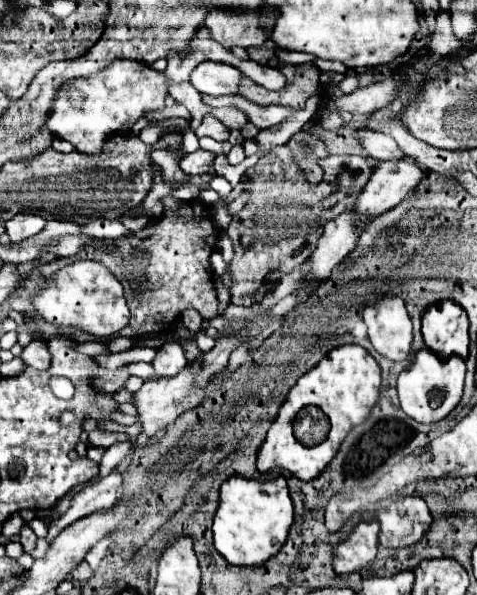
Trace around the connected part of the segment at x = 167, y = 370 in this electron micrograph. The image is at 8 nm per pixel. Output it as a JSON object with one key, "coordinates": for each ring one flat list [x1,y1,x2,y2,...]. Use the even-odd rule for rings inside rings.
{"coordinates":[[165,343,157,349,157,355,151,365,153,365,155,373,149,375,147,381,153,381,153,379,157,381,161,377,177,375,187,365,187,359,185,359,185,353,179,343]]}

